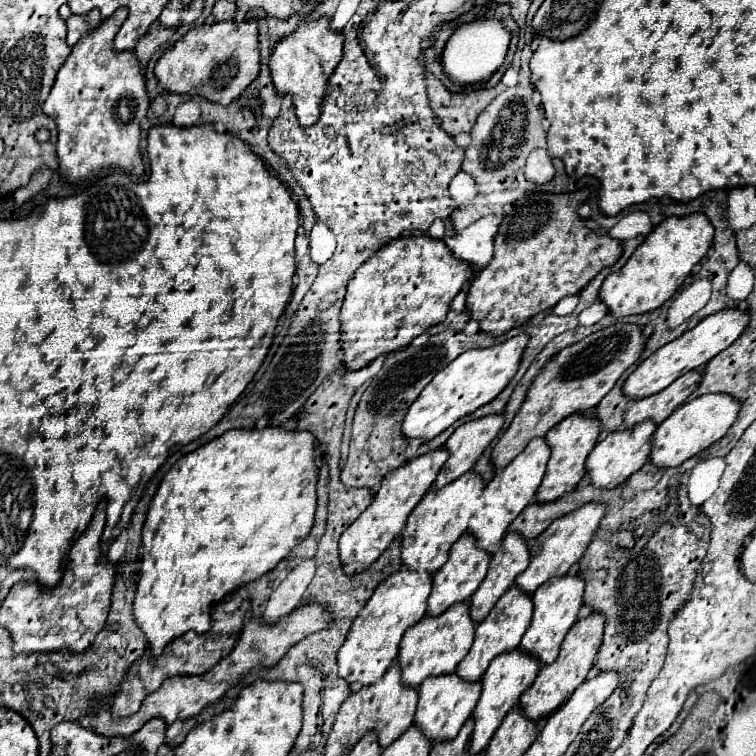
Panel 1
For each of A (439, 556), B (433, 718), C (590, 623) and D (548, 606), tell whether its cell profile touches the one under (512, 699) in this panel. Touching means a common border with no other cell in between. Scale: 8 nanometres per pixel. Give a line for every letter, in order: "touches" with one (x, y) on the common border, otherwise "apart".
A: apart
B: touches (478, 697)
C: touches (529, 684)
D: touches (531, 654)

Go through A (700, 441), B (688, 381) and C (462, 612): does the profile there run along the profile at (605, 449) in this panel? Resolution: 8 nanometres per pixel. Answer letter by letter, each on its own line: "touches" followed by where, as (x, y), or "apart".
A: touches (652, 441)
B: touches (641, 422)
C: apart

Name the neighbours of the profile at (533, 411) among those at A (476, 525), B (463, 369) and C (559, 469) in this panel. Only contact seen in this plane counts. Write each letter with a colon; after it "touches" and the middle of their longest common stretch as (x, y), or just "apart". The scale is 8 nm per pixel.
A: touches (520, 451)
B: apart
C: touches (562, 420)

